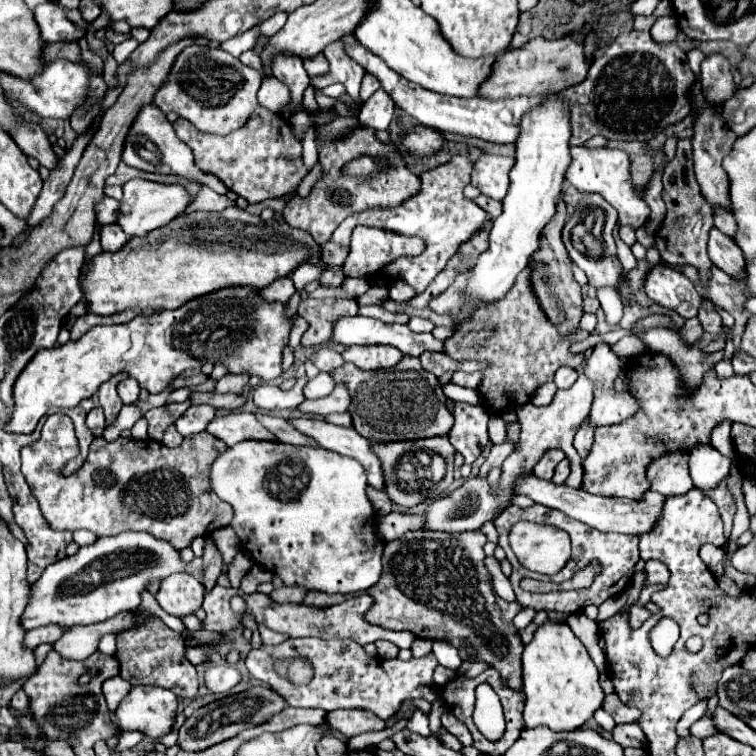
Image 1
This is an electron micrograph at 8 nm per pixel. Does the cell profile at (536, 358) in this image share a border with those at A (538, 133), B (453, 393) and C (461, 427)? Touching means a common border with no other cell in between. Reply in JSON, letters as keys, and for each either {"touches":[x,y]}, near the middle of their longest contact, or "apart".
{"A":{"touches":[487,301]},"B":{"touches":[481,396]},"C":{"touches":[486,409]}}

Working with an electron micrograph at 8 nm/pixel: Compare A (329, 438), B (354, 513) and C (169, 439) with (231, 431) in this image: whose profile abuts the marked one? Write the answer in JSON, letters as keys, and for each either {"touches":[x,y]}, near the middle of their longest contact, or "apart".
{"A":"apart","B":{"touches":[255,440]},"C":"apart"}

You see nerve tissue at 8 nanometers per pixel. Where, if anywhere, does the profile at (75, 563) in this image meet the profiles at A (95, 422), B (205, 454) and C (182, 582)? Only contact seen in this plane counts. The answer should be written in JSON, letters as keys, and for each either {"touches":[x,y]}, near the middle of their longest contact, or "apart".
{"A":"apart","B":{"touches":[145,532]},"C":{"touches":[171,573]}}

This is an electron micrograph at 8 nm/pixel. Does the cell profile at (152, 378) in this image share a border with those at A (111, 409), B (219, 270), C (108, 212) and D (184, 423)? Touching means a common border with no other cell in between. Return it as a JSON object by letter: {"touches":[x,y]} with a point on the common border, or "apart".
{"A":{"touches":[113,376]},"B":{"touches":[206,294]},"C":"apart","D":"apart"}

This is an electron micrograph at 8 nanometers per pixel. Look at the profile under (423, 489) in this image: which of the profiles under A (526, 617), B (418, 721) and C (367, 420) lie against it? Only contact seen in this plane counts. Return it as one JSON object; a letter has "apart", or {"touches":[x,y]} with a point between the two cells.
{"A":"apart","B":"apart","C":{"touches":[409,440]}}

